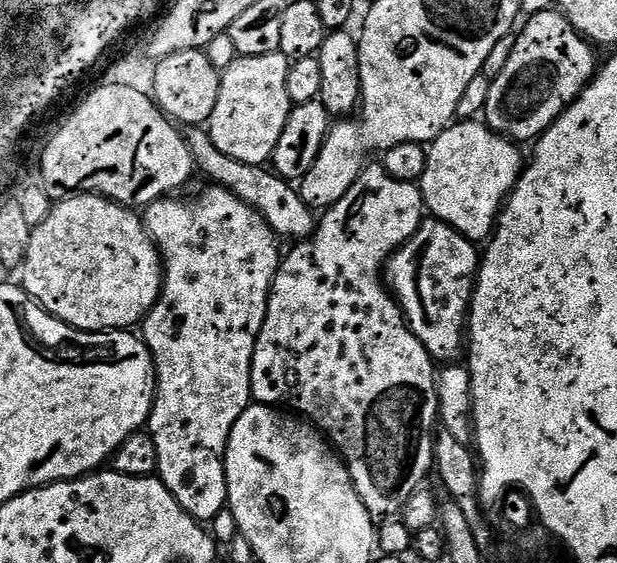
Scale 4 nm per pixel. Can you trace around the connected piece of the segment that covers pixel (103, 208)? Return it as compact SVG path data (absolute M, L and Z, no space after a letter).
M72 194L56 201L49 216L32 229L22 274L21 285L38 306L44 306L53 317L73 328L102 334L109 330L131 330L142 323L163 290L165 267L142 217L134 209L112 202L102 194Z

